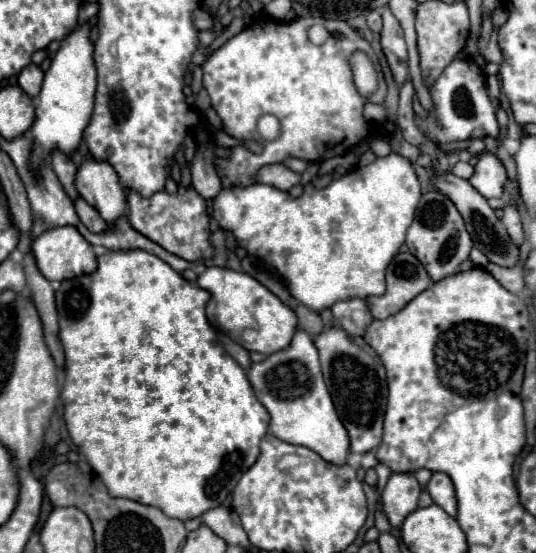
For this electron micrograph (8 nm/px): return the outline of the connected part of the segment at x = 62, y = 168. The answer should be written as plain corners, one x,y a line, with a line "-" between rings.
53,150
53,154
51,154
51,168
55,170
55,174
57,174
57,178
61,180
63,188
67,190
67,194
75,200
75,198
79,196
79,194
75,192
75,188
73,188
73,180
75,180
77,166
71,162
71,158
69,158
67,154

